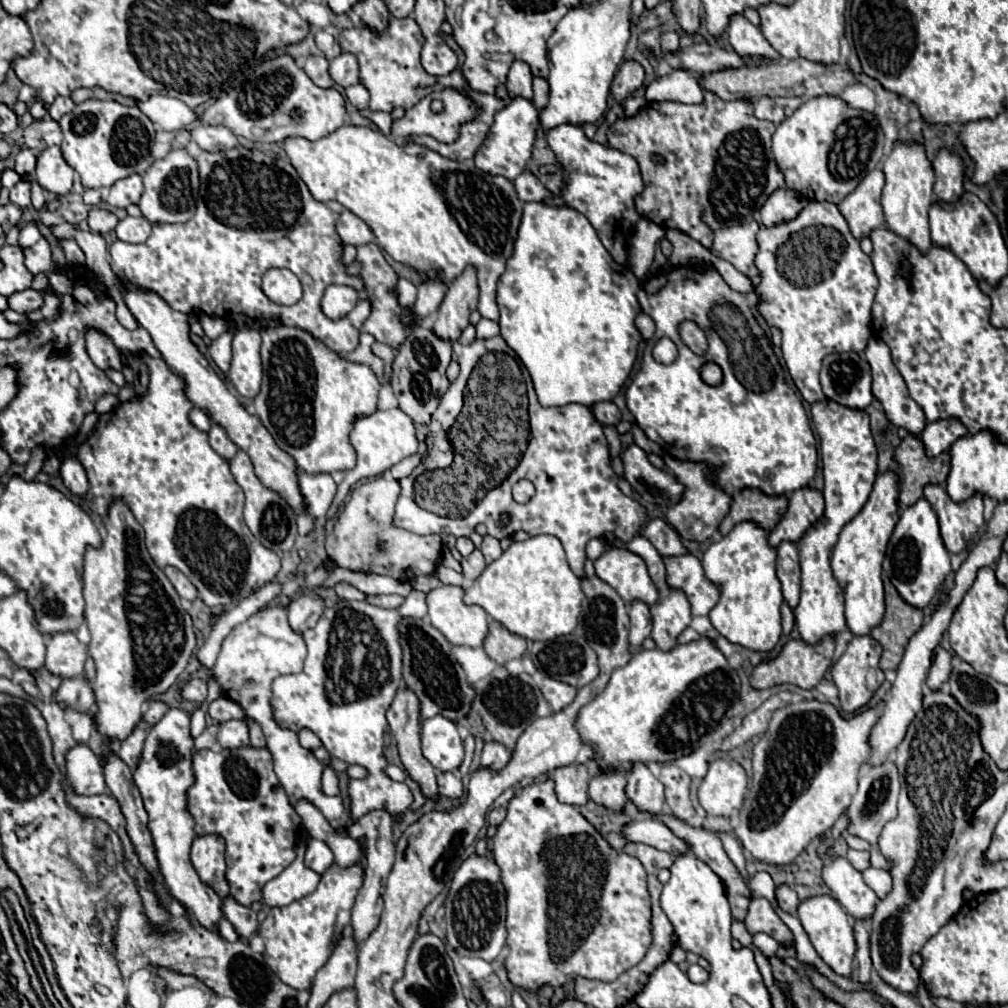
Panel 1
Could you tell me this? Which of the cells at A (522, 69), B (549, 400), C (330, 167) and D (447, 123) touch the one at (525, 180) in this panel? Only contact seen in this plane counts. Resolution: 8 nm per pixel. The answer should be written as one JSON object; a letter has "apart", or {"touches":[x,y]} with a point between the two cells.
{"A":"apart","B":{"touches":[533,201]},"C":{"touches":[516,192]},"D":"apart"}

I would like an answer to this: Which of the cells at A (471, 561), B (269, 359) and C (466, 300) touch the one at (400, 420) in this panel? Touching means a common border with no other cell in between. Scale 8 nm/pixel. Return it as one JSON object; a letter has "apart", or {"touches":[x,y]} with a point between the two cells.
{"A":"apart","B":{"touches":[351,441]},"C":"apart"}

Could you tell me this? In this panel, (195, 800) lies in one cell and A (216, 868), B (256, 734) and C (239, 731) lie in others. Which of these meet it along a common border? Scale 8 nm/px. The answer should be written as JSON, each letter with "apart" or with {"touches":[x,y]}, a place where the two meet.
{"A":{"touches":[224,855]},"B":{"touches":[257,746]},"C":{"touches":[235,747]}}

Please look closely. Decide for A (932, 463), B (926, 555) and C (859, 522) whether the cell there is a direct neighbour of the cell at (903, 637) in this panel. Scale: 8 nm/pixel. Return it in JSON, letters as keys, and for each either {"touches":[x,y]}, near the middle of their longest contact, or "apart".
{"A":"apart","B":{"touches":[903,597]},"C":{"touches":[884,606]}}

